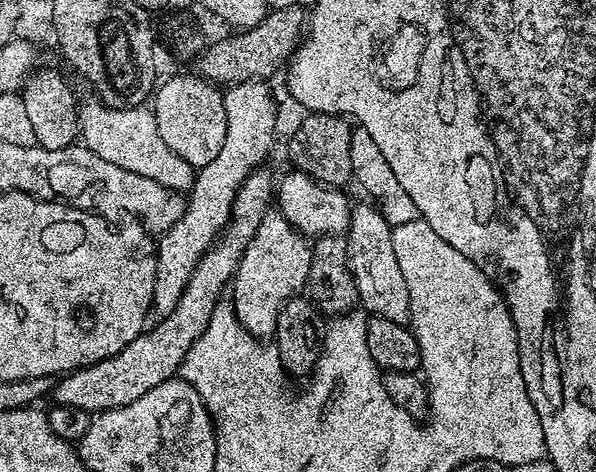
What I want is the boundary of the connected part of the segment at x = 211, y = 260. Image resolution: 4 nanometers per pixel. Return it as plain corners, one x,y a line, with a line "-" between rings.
264,167
253,169
252,174
246,180
240,182
236,198
232,204
232,218
228,221
228,226
216,238
216,242
213,245
205,248
204,254
198,259
198,263
186,283
183,295
178,299
175,309
170,313
163,314
159,318
160,322
153,329
152,326
145,328
144,332
139,333
126,348
118,351
114,356
102,359
93,365
86,365
82,369
73,369
71,373
63,374
54,385
54,394
56,393
55,404
78,407
90,415
105,413
108,409
117,409
126,403
132,403
134,399
138,399
138,395
144,395
146,391
150,391
150,387
156,387
158,383
163,381
171,381
179,374
180,364
182,359
186,357
186,351
196,342
198,335
204,330
204,325
210,319
210,315
215,311
217,305
221,304
222,297
220,297
220,292
223,289
225,292
229,288
236,268
240,265
242,255
262,219
262,215
269,212
270,205
268,203
271,199
273,202
274,199
274,193
272,197
274,177
272,181
271,175
265,169

